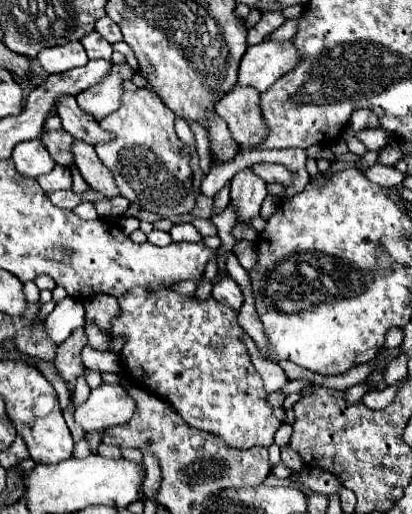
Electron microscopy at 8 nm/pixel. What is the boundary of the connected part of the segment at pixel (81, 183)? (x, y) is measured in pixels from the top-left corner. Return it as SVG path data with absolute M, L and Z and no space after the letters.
M75 166L71 168L72 172L72 191L75 191L77 194L85 193L90 189L89 185L85 182L83 177L81 176L79 170L76 169Z

